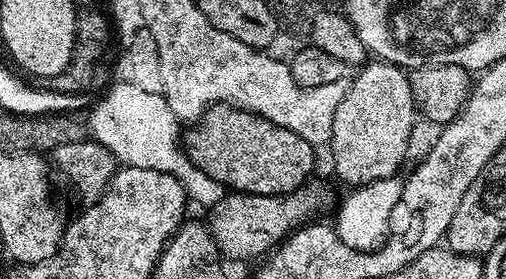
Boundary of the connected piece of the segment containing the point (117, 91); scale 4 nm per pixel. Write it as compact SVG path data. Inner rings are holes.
M122 81L122 83L115 84L101 100L97 99L89 107L87 116L89 116L89 119L87 118L88 134L98 143L108 147L118 164L135 169L155 169L168 175L174 175L183 185L186 196L192 202L194 199L199 206L205 207L205 209L212 209L220 199L225 198L227 194L225 184L215 181L207 173L203 173L203 169L199 169L185 156L184 146L179 142L179 131L177 135L178 117L171 109L171 105L167 105L165 96L161 93L147 93L143 89L139 89L139 85Z

